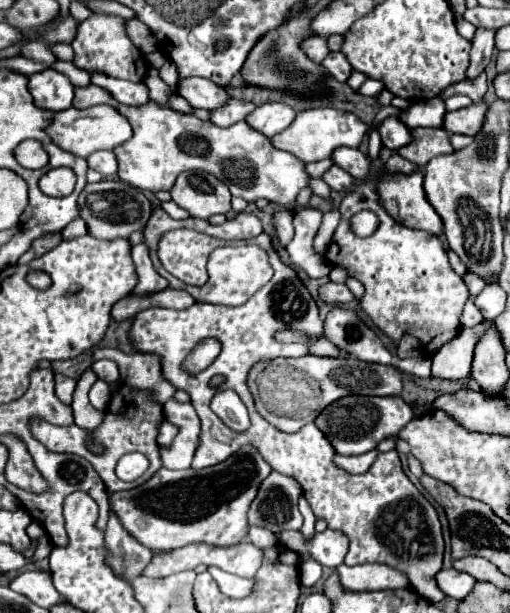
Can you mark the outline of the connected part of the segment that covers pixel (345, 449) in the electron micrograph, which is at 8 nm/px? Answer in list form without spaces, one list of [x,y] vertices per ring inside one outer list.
[[[346,396],[330,404],[318,418],[316,426],[328,436],[334,444],[338,454],[356,456],[370,452],[378,446],[380,440],[396,436],[410,420],[414,418],[410,404],[406,404],[400,396],[386,396],[386,398],[368,398],[368,396]]]

